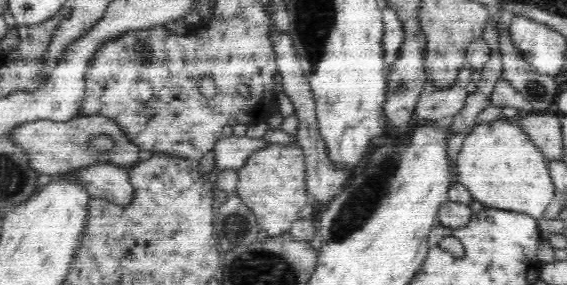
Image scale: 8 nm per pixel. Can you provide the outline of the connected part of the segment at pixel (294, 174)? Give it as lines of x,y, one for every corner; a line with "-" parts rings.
295,142
285,146
268,144
248,156
245,164
235,171
238,176
235,194
251,209
269,237
289,231
301,208
315,203
305,185
304,154

